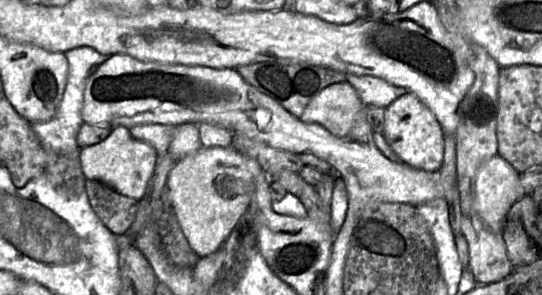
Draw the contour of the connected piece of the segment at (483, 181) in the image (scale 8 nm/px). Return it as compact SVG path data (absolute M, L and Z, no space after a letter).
M499 154L487 160L478 170L475 178L475 195L472 211L493 232L502 234L506 216L511 207L523 196L520 184L520 172Z

